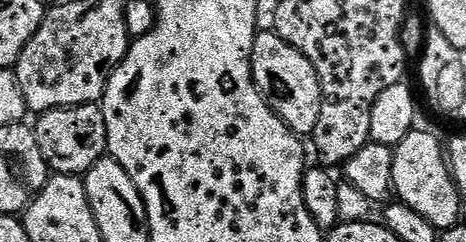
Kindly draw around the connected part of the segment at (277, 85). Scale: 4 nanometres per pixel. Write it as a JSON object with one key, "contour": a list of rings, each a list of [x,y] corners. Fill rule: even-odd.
{"contour":[[[275,29],[261,30],[257,34],[252,50],[252,76],[256,86],[264,92],[265,96],[271,97],[270,102],[276,108],[276,115],[297,135],[311,136],[312,130],[318,125],[318,113],[322,113],[322,97],[324,96],[320,77],[312,62],[294,45],[287,43]]]}

